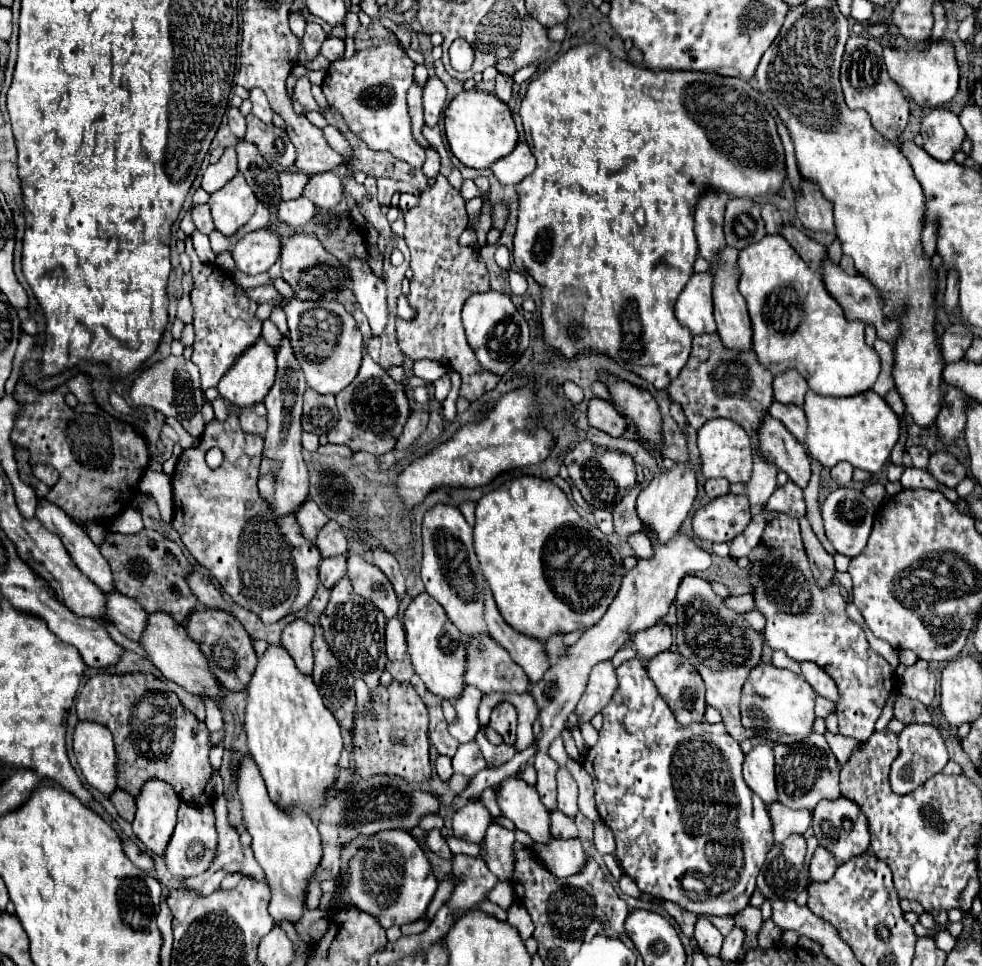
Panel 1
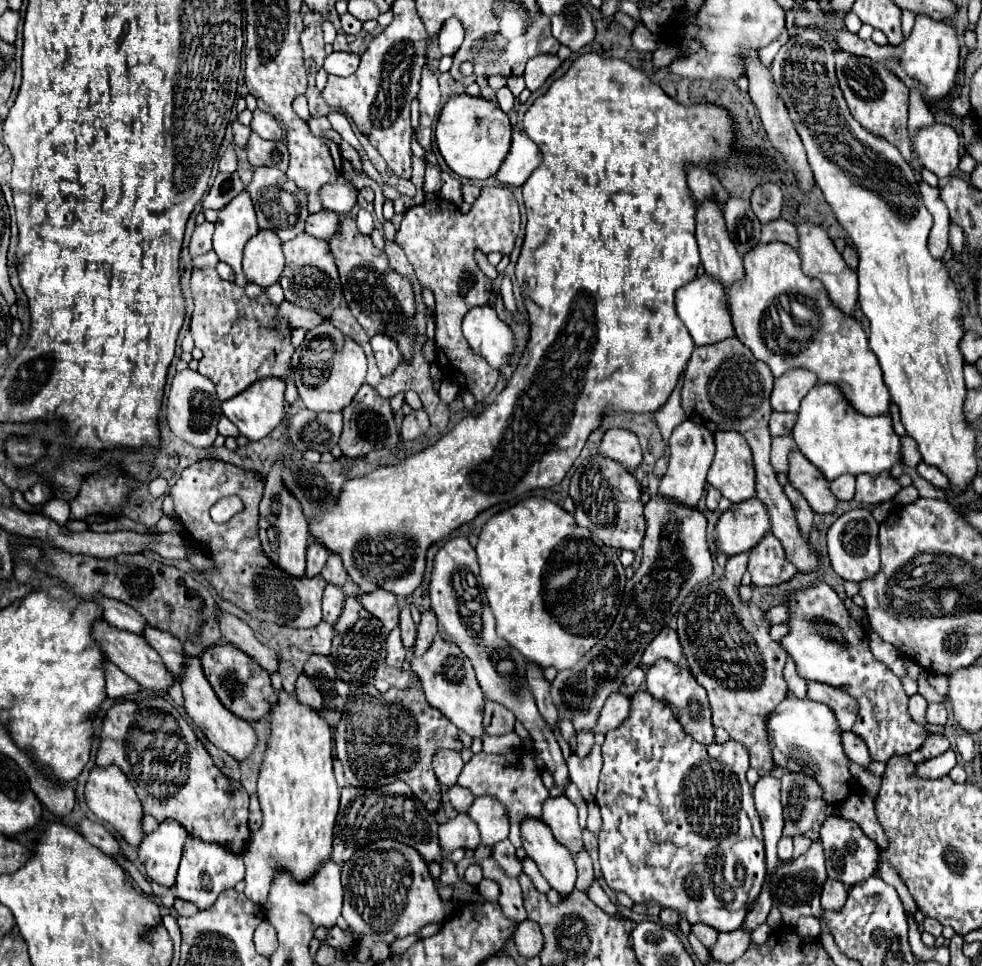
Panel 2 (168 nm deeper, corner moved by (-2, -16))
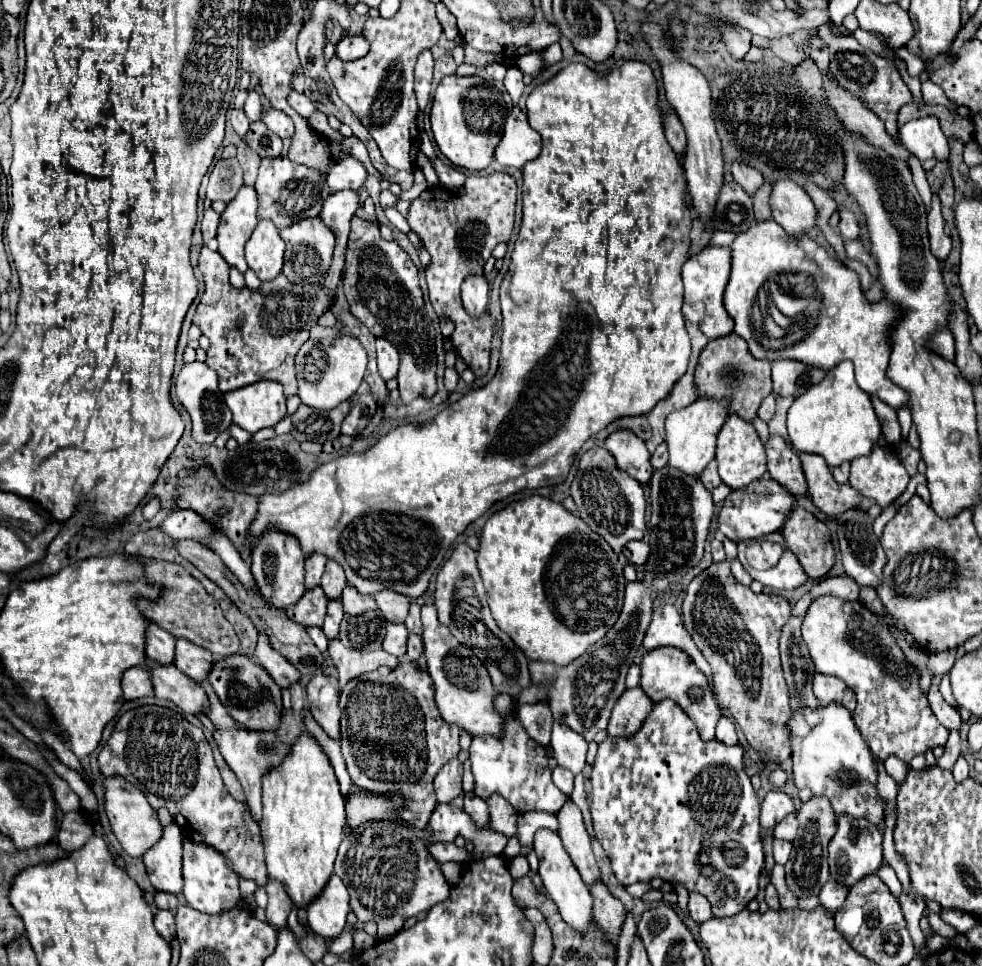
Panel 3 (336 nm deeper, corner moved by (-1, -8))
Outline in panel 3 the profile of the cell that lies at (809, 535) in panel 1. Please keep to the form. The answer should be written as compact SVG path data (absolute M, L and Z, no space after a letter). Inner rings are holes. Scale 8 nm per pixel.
M770 434L766 442L766 454L768 474L796 496L802 496L806 492L806 478L800 464L800 456L786 444L782 436L774 434Z

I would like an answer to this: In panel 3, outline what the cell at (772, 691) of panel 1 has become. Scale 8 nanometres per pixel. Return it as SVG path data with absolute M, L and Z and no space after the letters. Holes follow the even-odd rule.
M828 704L826 708L816 710L806 708L806 712L794 712L788 726L794 750L802 754L802 760L792 760L794 784L798 788L810 788L814 794L828 796L836 814L866 818L878 826L884 818L884 808L878 796L876 760L854 724L852 714L838 704Z

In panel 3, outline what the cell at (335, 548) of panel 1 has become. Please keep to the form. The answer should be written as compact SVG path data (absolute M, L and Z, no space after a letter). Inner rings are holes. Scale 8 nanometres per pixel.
M334 560L326 562L326 570L324 570L320 586L330 600L340 600L342 590L346 586L346 576L344 576L344 570L338 562L334 562Z

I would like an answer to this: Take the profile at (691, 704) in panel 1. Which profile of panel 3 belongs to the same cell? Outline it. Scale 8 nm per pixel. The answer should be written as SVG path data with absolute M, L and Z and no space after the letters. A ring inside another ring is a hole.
M674 646L654 648L644 654L640 670L642 670L640 686L650 696L652 702L660 702L666 698L674 700L694 720L694 724L700 730L702 740L714 740L714 728L722 714L720 714L718 702L714 698L714 692L710 690L710 682L706 680L706 676L698 670L698 666L692 662L692 658L686 652L682 652Z

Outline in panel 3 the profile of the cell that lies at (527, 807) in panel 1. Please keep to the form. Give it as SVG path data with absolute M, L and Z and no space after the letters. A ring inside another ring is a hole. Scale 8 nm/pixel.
M540 828L534 834L534 852L540 858L540 878L544 882L544 888L548 892L548 896L552 898L552 902L558 906L560 916L564 918L564 922L574 928L580 934L586 934L590 920L592 920L592 894L588 890L588 886L582 882L582 878L578 876L578 870L574 868L574 862L570 860L568 852L564 850L560 836L548 828Z

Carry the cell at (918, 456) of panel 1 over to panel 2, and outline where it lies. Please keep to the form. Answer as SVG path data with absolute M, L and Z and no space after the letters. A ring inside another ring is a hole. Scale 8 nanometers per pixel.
M905 436L905 438L901 438L901 444L903 444L903 450L901 450L903 462L905 462L907 466L911 466L911 468L917 468L919 462L923 462L923 458L921 458L921 454L919 454L919 450L917 450L915 440L911 440L911 436Z

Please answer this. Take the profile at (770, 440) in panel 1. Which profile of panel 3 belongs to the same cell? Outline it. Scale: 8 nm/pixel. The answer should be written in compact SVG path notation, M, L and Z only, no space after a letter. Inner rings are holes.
M800 454L800 460L804 474L808 474L810 498L824 514L838 518L852 508L860 508L862 496L850 484L838 484L820 456Z

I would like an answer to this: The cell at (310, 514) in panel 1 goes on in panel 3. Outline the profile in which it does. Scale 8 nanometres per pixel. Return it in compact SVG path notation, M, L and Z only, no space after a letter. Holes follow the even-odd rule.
M314 554L310 558L305 560L305 588L306 590L312 590L320 584L320 578L322 578L322 572L324 572L324 564L326 564L326 558L322 554Z

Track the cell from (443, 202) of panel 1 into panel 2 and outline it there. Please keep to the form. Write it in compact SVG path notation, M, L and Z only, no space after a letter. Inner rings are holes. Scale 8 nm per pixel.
M489 186L481 190L481 196L473 204L469 214L463 214L455 204L445 200L423 202L405 212L403 222L397 230L395 242L407 254L415 268L417 280L423 288L435 294L435 348L437 364L445 370L451 382L467 388L477 402L483 402L499 380L499 372L491 370L489 364L475 356L461 332L465 312L475 306L485 306L491 298L487 284L491 280L479 270L473 252L481 248L485 254L499 252L510 255L519 234L519 206L515 196L505 186Z

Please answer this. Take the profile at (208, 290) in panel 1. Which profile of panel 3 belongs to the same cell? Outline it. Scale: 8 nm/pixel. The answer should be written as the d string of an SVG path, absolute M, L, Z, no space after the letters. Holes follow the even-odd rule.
M206 246L200 250L198 268L204 276L206 292L202 296L202 302L200 302L198 310L196 310L194 324L198 324L202 328L202 334L210 340L210 350L208 350L206 364L218 372L220 390L230 392L230 390L254 384L258 380L276 380L284 386L284 396L286 398L294 396L296 390L298 390L296 372L294 372L294 358L296 358L300 346L310 338L310 330L316 326L318 316L328 312L330 306L334 304L336 290L330 290L322 284L294 284L294 282L286 280L284 274L280 274L272 282L264 284L266 294L264 294L264 288L262 290L248 290L248 288L236 290L236 288L230 286L230 280L228 280L230 266L226 264L226 260L218 252L212 252ZM240 316L244 318L244 324L238 328L236 320Z

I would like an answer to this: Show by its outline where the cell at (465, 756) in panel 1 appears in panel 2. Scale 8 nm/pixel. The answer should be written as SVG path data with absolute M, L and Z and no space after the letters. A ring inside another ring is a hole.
M525 748L513 750L509 754L473 754L473 758L463 766L457 784L471 790L473 796L497 798L505 806L511 822L519 822L523 820L523 816L541 818L543 800L549 798L549 792L541 782L541 774L533 760L533 754L525 752Z

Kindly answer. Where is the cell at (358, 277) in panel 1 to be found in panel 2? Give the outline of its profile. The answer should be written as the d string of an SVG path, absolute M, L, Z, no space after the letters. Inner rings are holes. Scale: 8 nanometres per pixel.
M375 334L371 338L371 346L373 346L373 352L375 352L375 360L377 360L377 366L381 370L381 374L391 374L391 370L395 370L395 364L399 364L401 360L401 354L399 354L399 348L397 348L397 342L385 334Z

